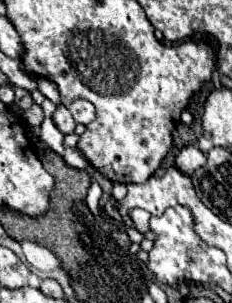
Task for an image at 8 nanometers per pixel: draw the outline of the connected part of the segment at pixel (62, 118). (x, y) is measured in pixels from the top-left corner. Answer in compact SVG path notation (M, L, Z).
M60 105L60 107L56 107L56 111L54 111L54 115L52 115L52 119L54 119L54 125L64 133L64 135L68 135L68 133L74 133L74 127L76 127L76 121L72 119L72 115L70 115L70 111L64 107L64 105Z

